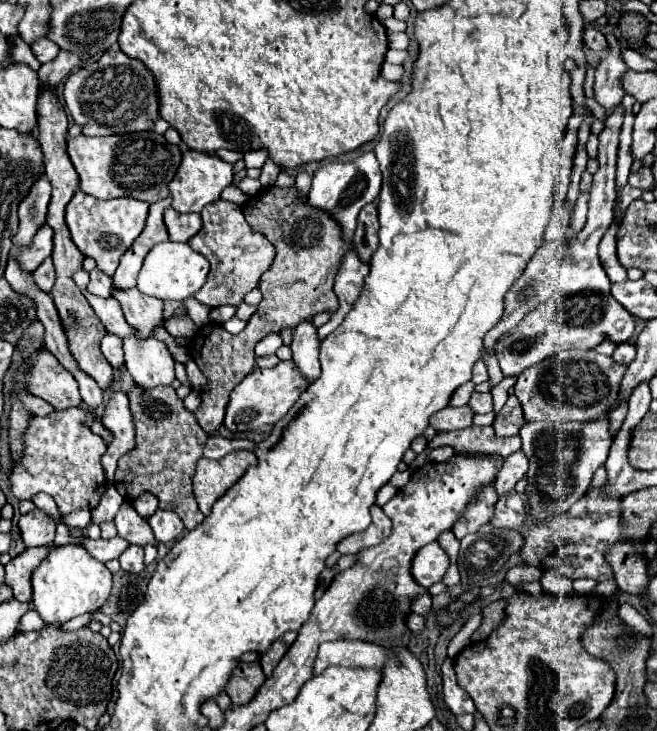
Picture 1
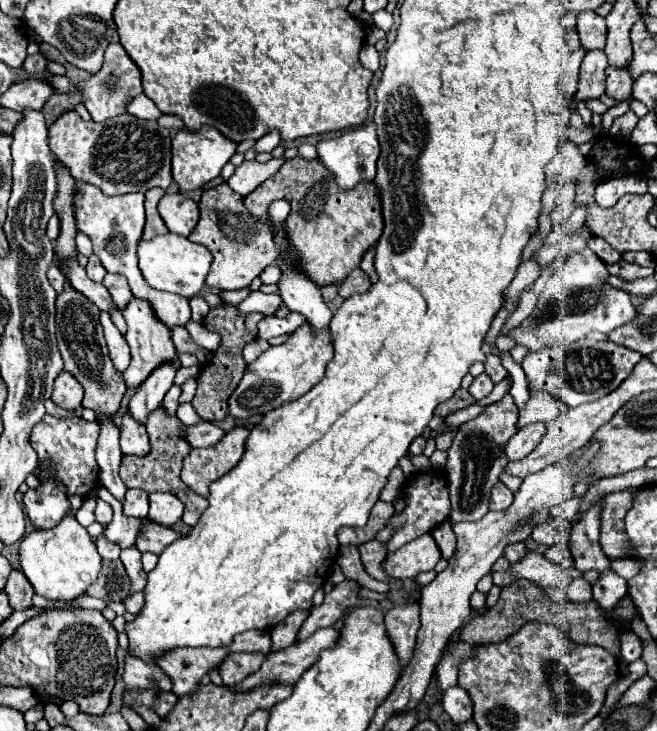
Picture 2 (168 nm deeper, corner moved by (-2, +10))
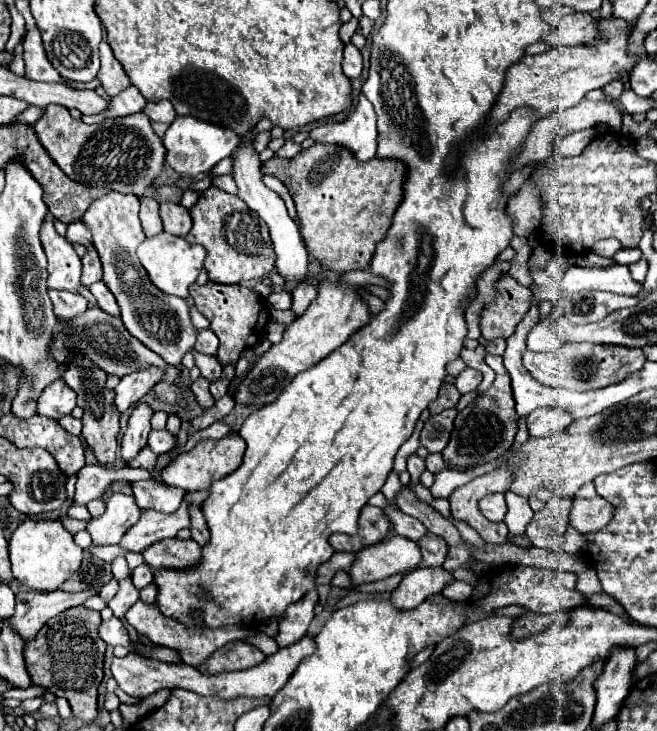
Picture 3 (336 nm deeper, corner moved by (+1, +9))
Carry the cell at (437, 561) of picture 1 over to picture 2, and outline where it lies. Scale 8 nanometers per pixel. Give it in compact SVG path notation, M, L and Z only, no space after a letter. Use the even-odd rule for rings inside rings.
M424 534L424 538L416 538L396 550L396 554L388 556L384 560L384 570L392 578L416 578L422 572L434 570L440 558L442 554L436 540L430 534Z

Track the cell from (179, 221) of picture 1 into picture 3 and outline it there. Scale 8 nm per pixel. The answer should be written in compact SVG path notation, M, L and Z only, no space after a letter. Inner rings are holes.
M161 203L161 221L163 221L163 231L171 235L185 237L191 229L191 215L185 207L179 203Z

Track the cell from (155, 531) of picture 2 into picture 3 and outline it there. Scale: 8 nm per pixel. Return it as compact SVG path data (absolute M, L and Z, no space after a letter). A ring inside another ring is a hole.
M163 539L143 551L143 557L153 569L175 569L185 571L195 567L201 561L201 547L193 541L181 539Z

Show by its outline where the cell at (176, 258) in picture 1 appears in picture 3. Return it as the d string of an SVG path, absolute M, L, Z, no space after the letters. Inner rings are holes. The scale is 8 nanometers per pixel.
M159 233L157 237L145 239L139 247L137 247L137 257L141 261L141 265L145 267L151 283L155 287L159 287L163 293L171 293L177 297L189 297L189 285L195 283L199 271L203 269L203 261L205 261L205 249L201 245L193 245L187 243L183 237L175 237L171 233Z

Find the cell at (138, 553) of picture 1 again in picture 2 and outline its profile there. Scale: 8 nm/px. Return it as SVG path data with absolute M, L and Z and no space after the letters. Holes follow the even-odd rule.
M130 546L130 548L124 548L122 554L120 554L120 560L124 562L126 566L126 572L132 580L132 586L130 586L130 592L140 592L144 590L146 586L146 572L142 568L142 552L136 548L136 546Z

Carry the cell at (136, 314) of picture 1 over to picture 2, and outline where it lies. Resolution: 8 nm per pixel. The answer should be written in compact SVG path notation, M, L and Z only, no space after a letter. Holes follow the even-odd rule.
M132 296L132 300L128 302L128 306L124 308L124 320L128 324L128 332L126 332L126 342L132 350L132 362L130 366L124 370L124 380L128 386L140 386L140 382L144 382L144 378L160 364L160 362L170 362L176 358L176 348L172 346L172 338L168 334L168 326L164 326L164 322L158 320L152 304L148 300L136 298Z

